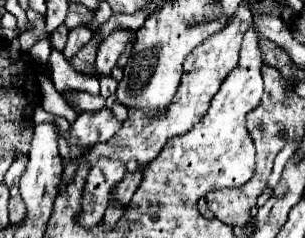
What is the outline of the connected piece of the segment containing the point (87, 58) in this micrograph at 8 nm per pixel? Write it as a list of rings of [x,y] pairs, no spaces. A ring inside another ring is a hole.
[[[93,36],[91,42],[87,42],[73,58],[69,58],[69,64],[71,64],[77,72],[81,72],[81,74],[95,76],[95,74],[97,74],[97,68],[95,68],[97,48],[99,48],[99,40]]]

